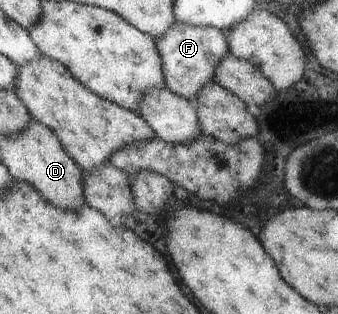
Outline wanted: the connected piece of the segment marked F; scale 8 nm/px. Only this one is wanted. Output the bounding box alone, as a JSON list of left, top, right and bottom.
[154,22,231,102]

